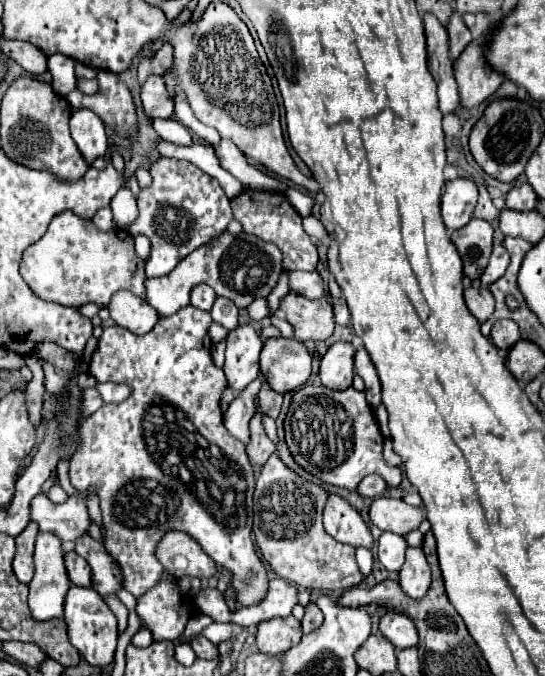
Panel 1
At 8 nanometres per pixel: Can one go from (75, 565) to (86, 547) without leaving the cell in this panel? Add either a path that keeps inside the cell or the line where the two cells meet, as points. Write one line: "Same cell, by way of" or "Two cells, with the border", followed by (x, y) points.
Two cells, with the border (76, 551), (76, 554), (82, 556), (90, 565), (91, 587)

